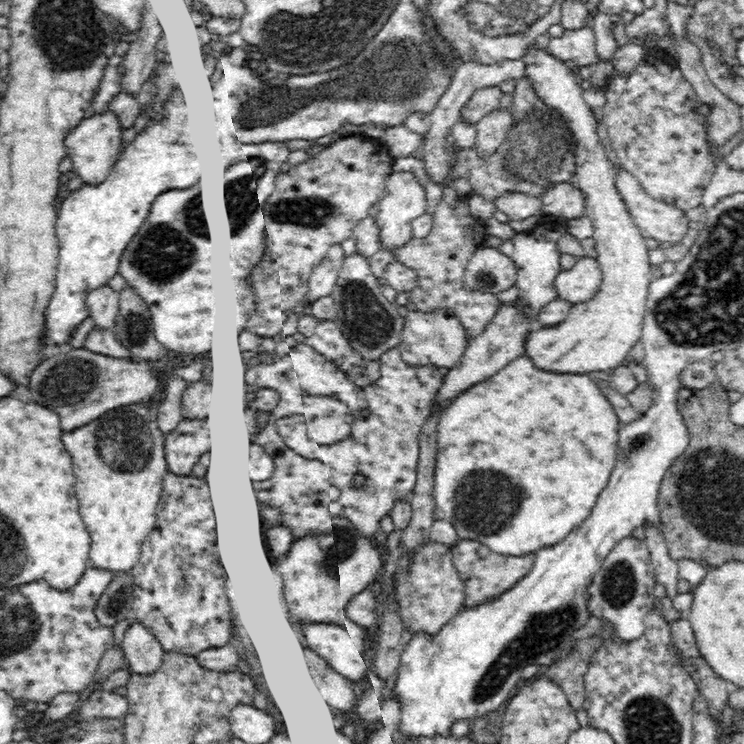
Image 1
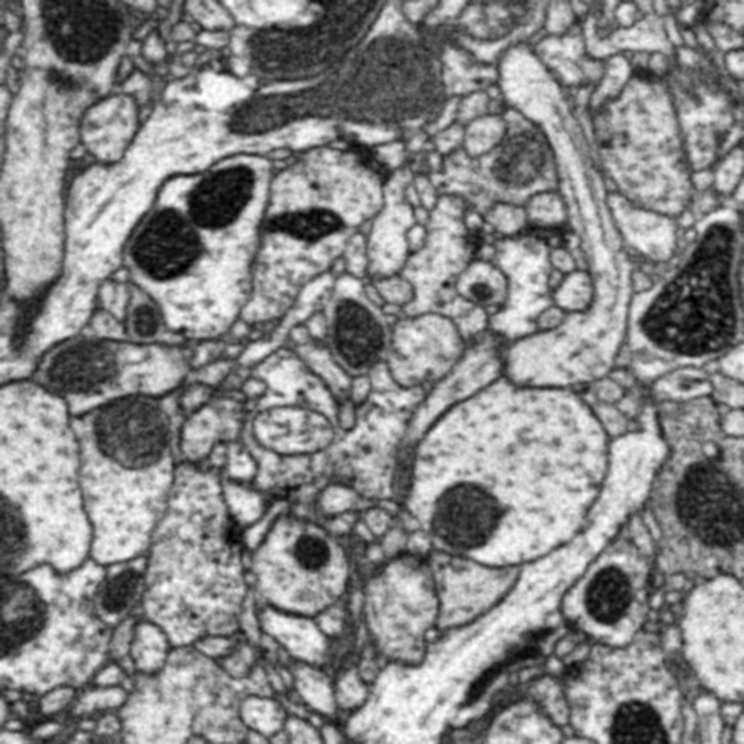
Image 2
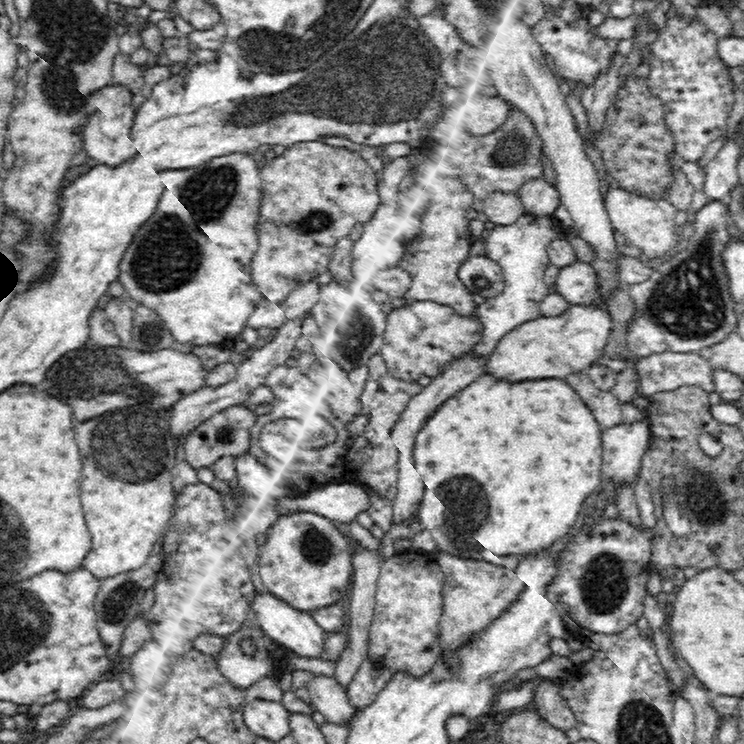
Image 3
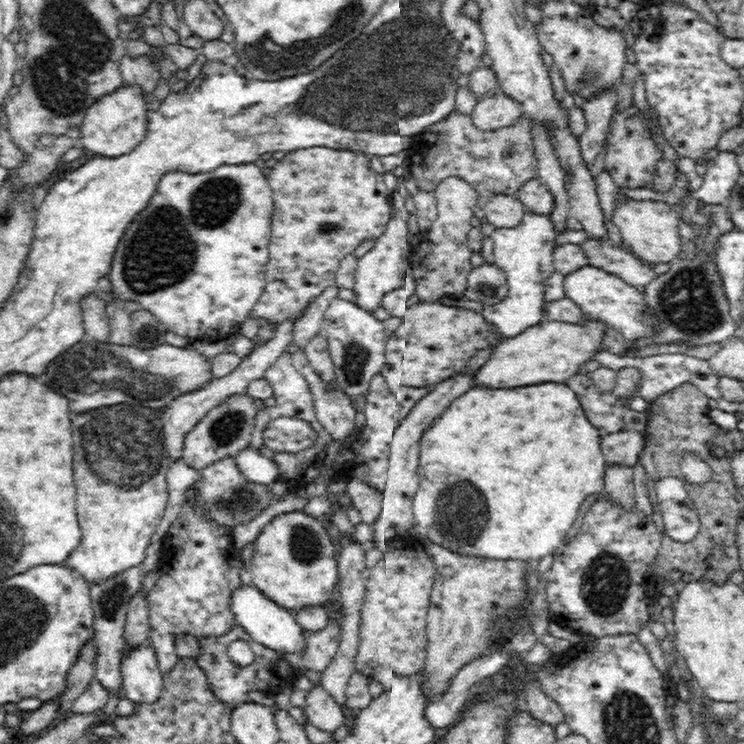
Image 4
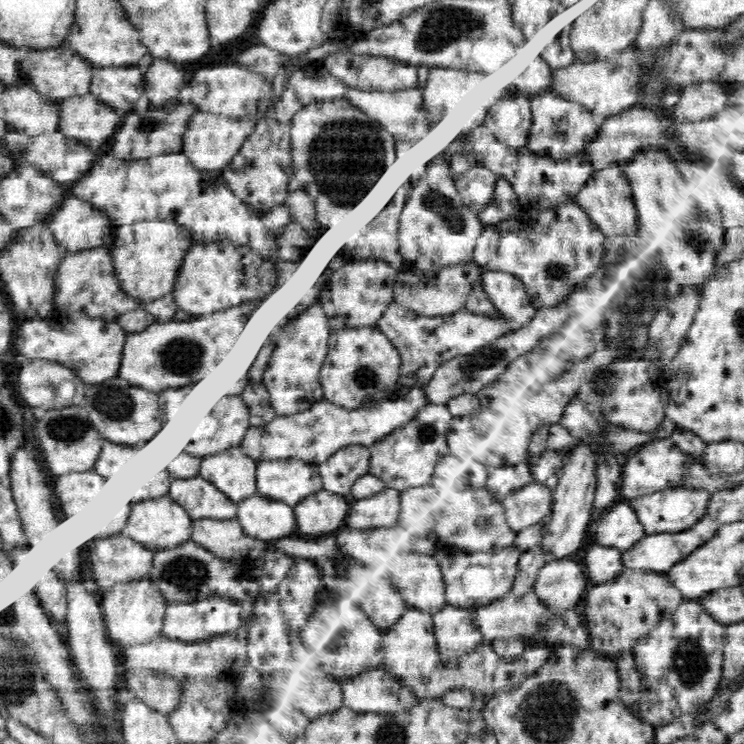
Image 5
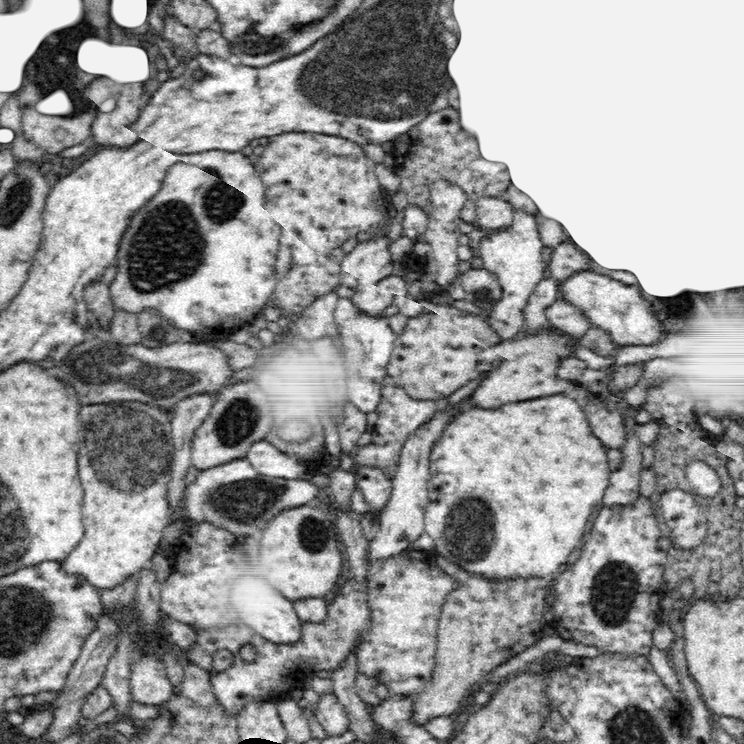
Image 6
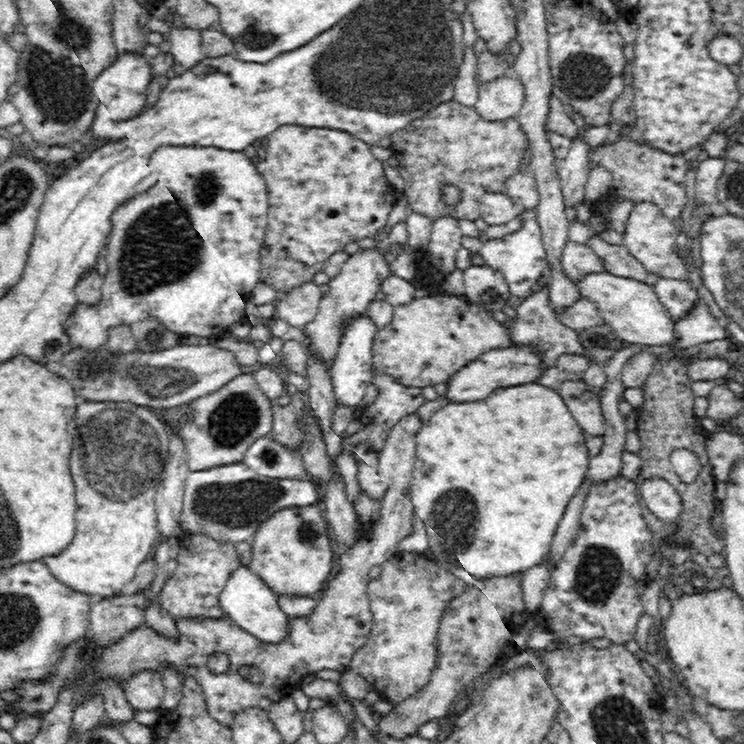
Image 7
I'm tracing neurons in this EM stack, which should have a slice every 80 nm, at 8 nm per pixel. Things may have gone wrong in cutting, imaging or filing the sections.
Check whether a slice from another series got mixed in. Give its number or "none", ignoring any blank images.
5

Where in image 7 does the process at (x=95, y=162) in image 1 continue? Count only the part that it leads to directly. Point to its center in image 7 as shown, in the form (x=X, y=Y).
(x=119, y=94)

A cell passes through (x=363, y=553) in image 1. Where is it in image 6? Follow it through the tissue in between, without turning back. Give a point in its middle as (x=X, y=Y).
(x=299, y=556)

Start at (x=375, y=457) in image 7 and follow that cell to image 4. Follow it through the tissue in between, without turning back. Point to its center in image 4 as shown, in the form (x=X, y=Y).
(x=369, y=502)

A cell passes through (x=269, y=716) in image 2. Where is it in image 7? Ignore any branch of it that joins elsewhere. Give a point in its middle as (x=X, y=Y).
(x=256, y=738)

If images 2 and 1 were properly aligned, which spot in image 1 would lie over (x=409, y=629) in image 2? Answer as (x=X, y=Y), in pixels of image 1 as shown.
(x=429, y=616)

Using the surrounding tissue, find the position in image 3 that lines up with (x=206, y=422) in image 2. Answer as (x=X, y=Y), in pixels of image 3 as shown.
(x=210, y=433)

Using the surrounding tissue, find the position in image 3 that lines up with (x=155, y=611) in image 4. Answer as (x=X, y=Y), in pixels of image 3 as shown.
(x=159, y=615)

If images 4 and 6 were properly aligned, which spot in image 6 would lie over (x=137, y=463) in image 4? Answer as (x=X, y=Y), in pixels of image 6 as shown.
(x=146, y=461)

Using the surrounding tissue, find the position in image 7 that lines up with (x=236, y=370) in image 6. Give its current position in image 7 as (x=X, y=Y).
(x=232, y=373)

